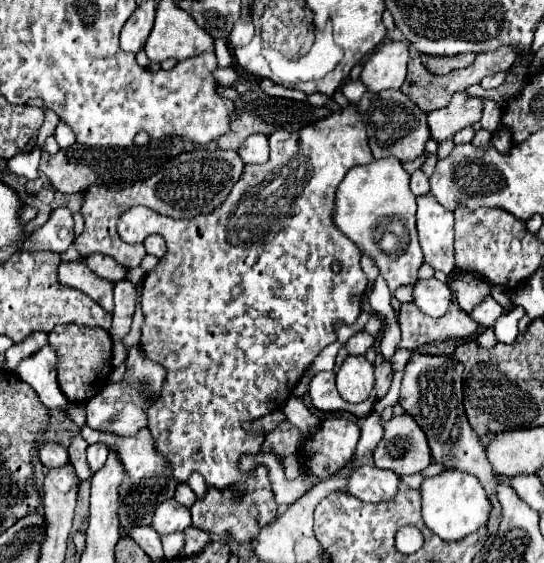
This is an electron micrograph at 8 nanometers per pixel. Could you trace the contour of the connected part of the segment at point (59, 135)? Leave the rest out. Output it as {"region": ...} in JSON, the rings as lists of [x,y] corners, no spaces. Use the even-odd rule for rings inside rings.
{"region":[[[58,122],[56,130],[54,130],[54,138],[56,138],[56,142],[58,142],[60,148],[68,148],[68,146],[72,146],[74,140],[76,140],[76,138],[74,138],[74,132],[72,132],[70,126],[64,124],[64,122]]]}

